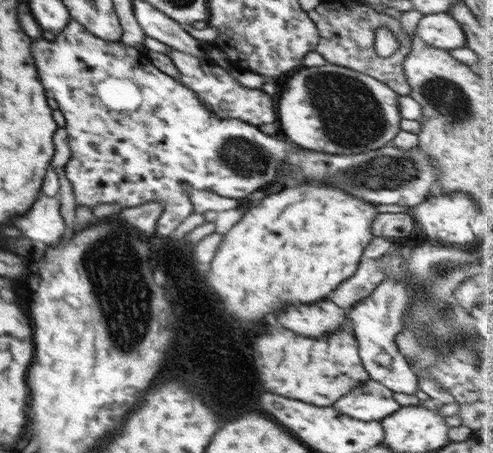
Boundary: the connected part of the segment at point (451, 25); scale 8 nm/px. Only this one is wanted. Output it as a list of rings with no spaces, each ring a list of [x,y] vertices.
[[[447,12],[424,15],[415,34],[428,45],[447,51],[467,46],[462,25]]]

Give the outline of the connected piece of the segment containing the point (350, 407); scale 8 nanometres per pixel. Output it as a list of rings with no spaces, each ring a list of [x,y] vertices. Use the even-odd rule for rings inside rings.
[[[368,378],[332,407],[340,414],[362,421],[382,421],[400,408],[394,392],[380,382]]]

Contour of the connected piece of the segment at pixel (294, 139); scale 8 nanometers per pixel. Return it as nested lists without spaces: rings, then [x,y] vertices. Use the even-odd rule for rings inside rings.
[[[327,63],[325,66],[303,67],[290,75],[278,100],[277,124],[292,143],[308,150],[334,155],[362,154],[390,147],[400,129],[399,94],[386,83],[370,75]]]

